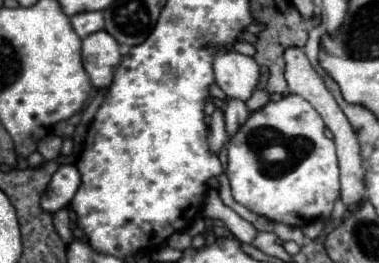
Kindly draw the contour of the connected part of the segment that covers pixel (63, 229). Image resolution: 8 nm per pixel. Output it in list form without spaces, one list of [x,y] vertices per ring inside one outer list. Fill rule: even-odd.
[[[65,209],[53,213],[53,225],[55,225],[55,231],[59,233],[59,237],[65,243],[71,243],[73,241],[73,235],[71,235],[71,229],[69,229],[69,215],[67,215]]]

